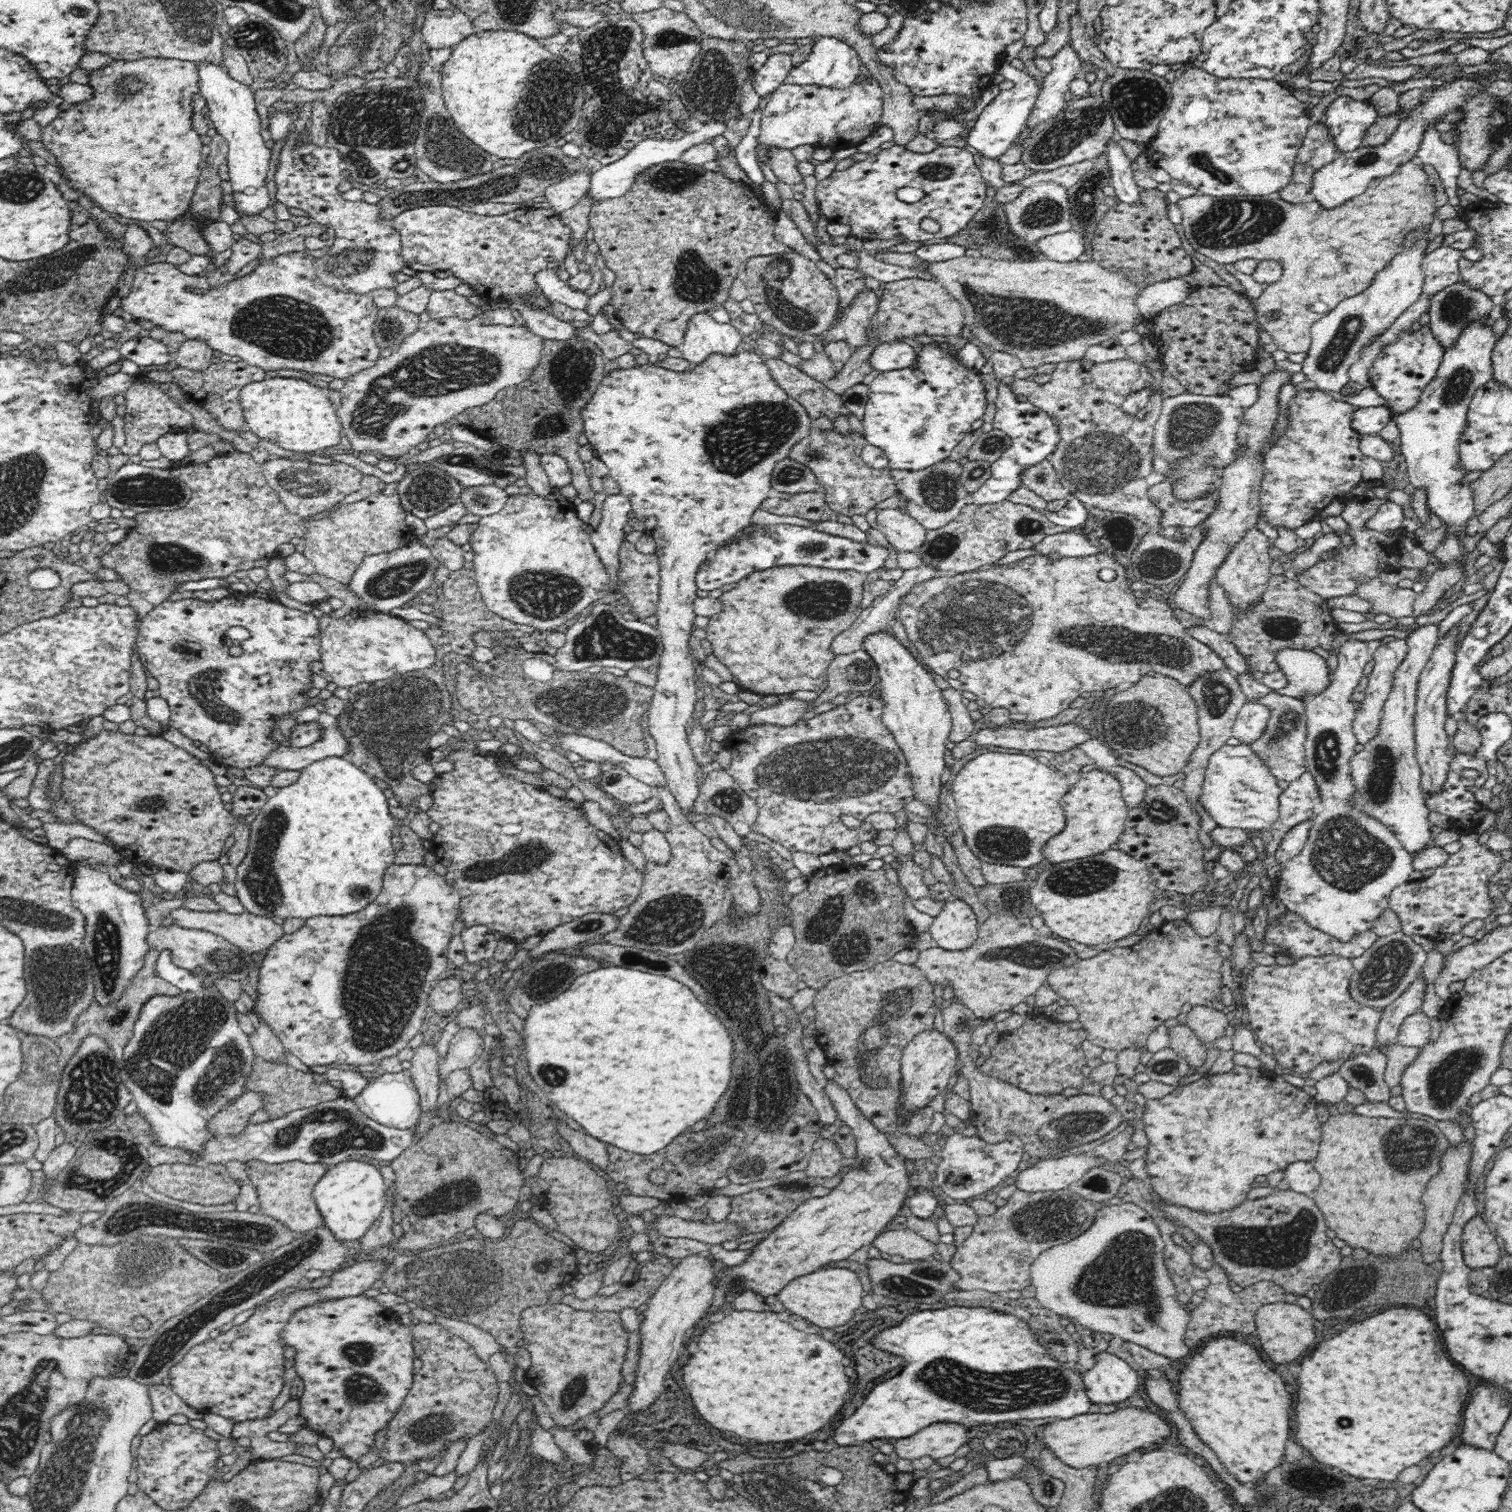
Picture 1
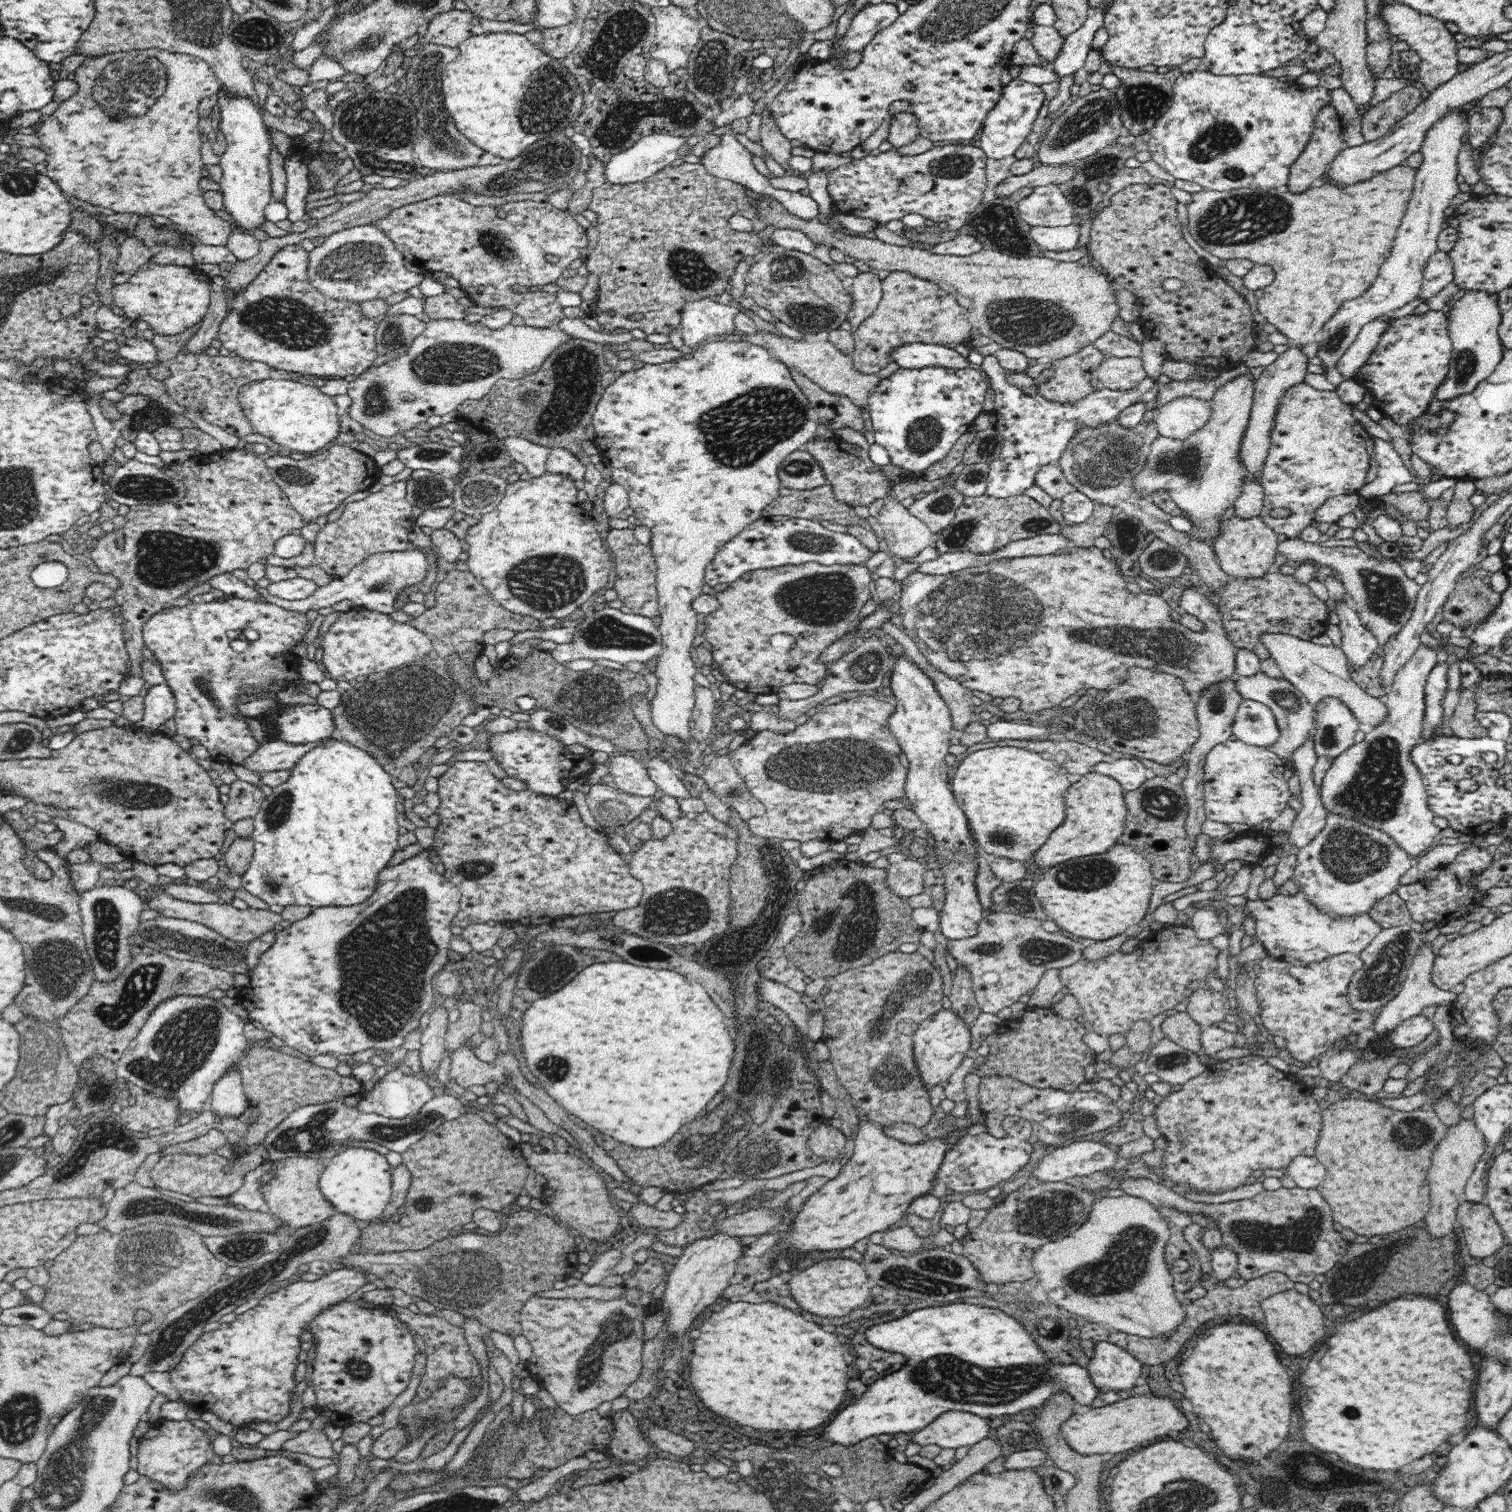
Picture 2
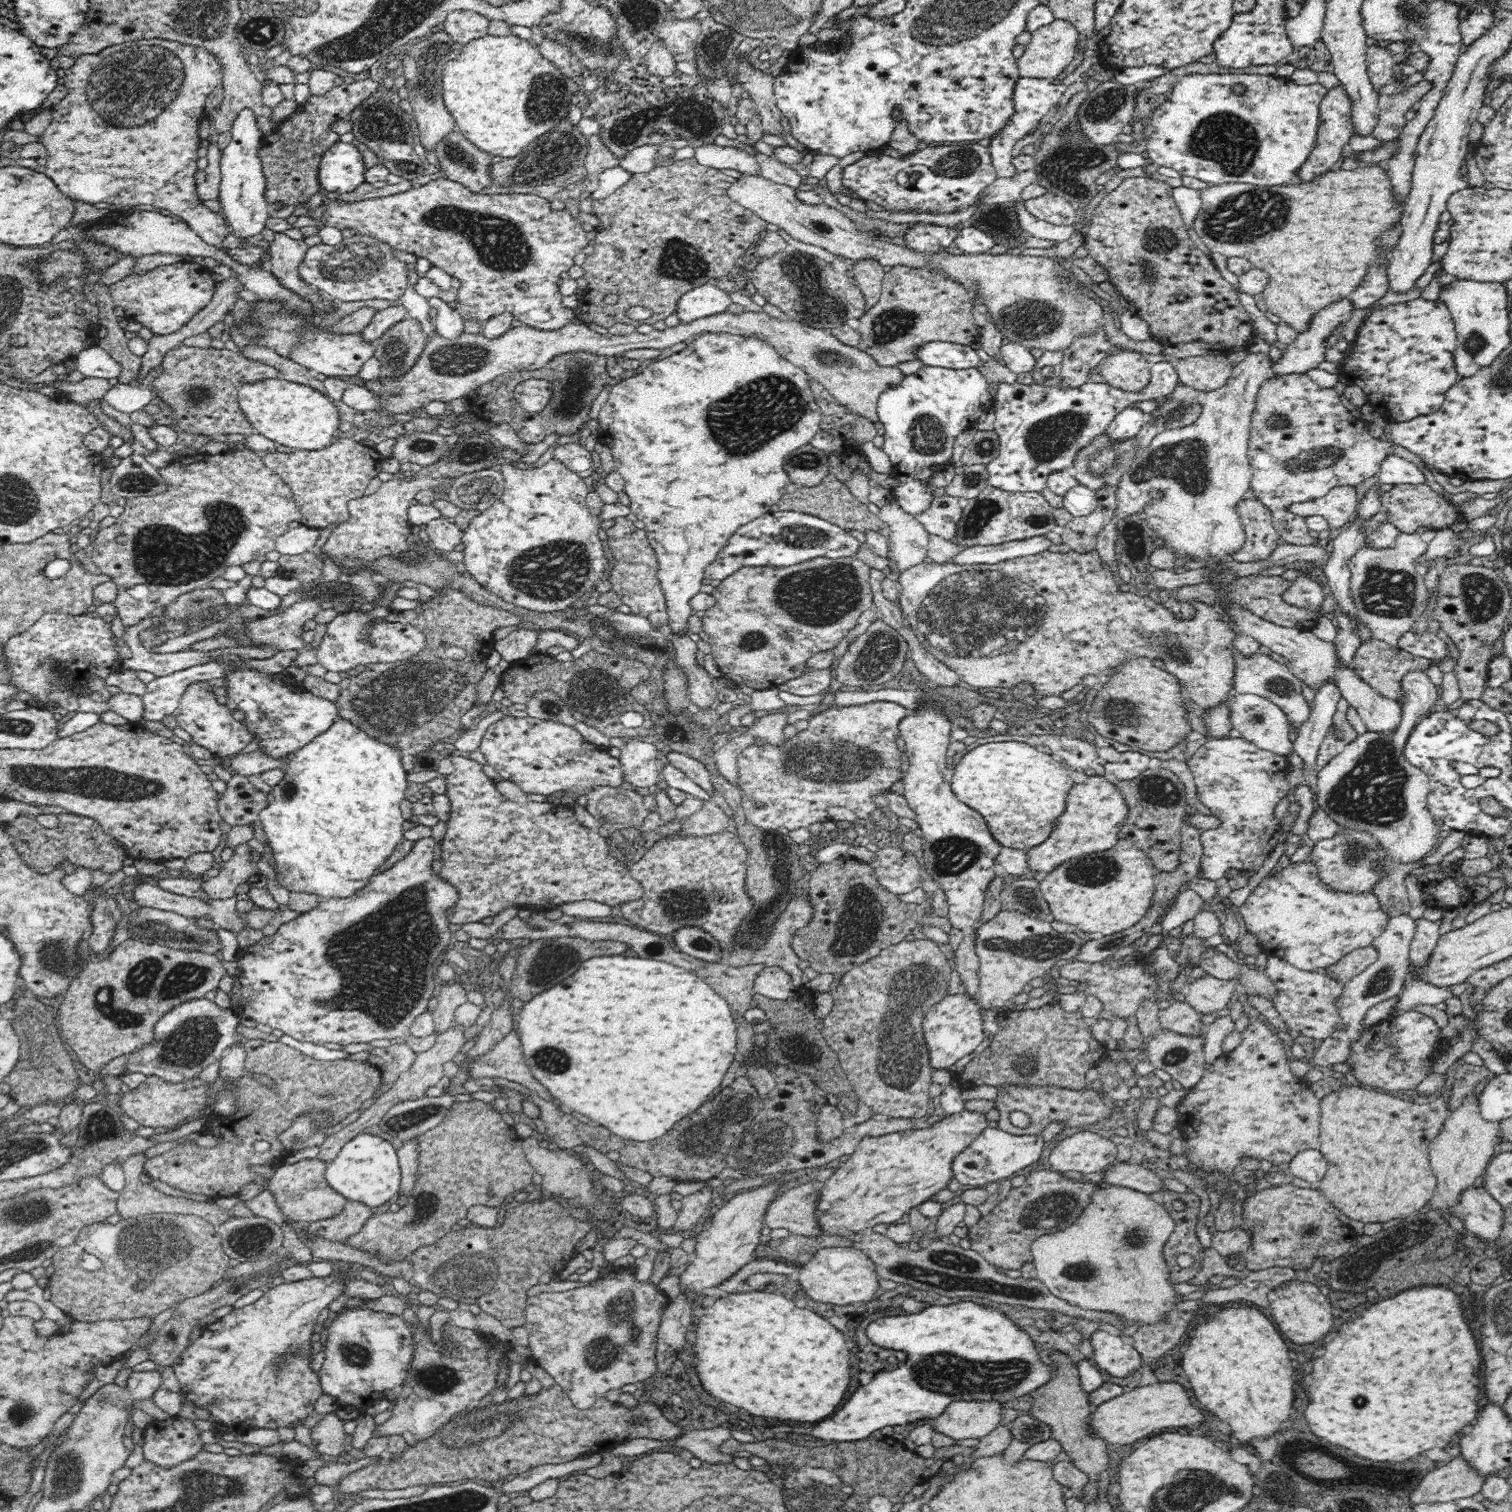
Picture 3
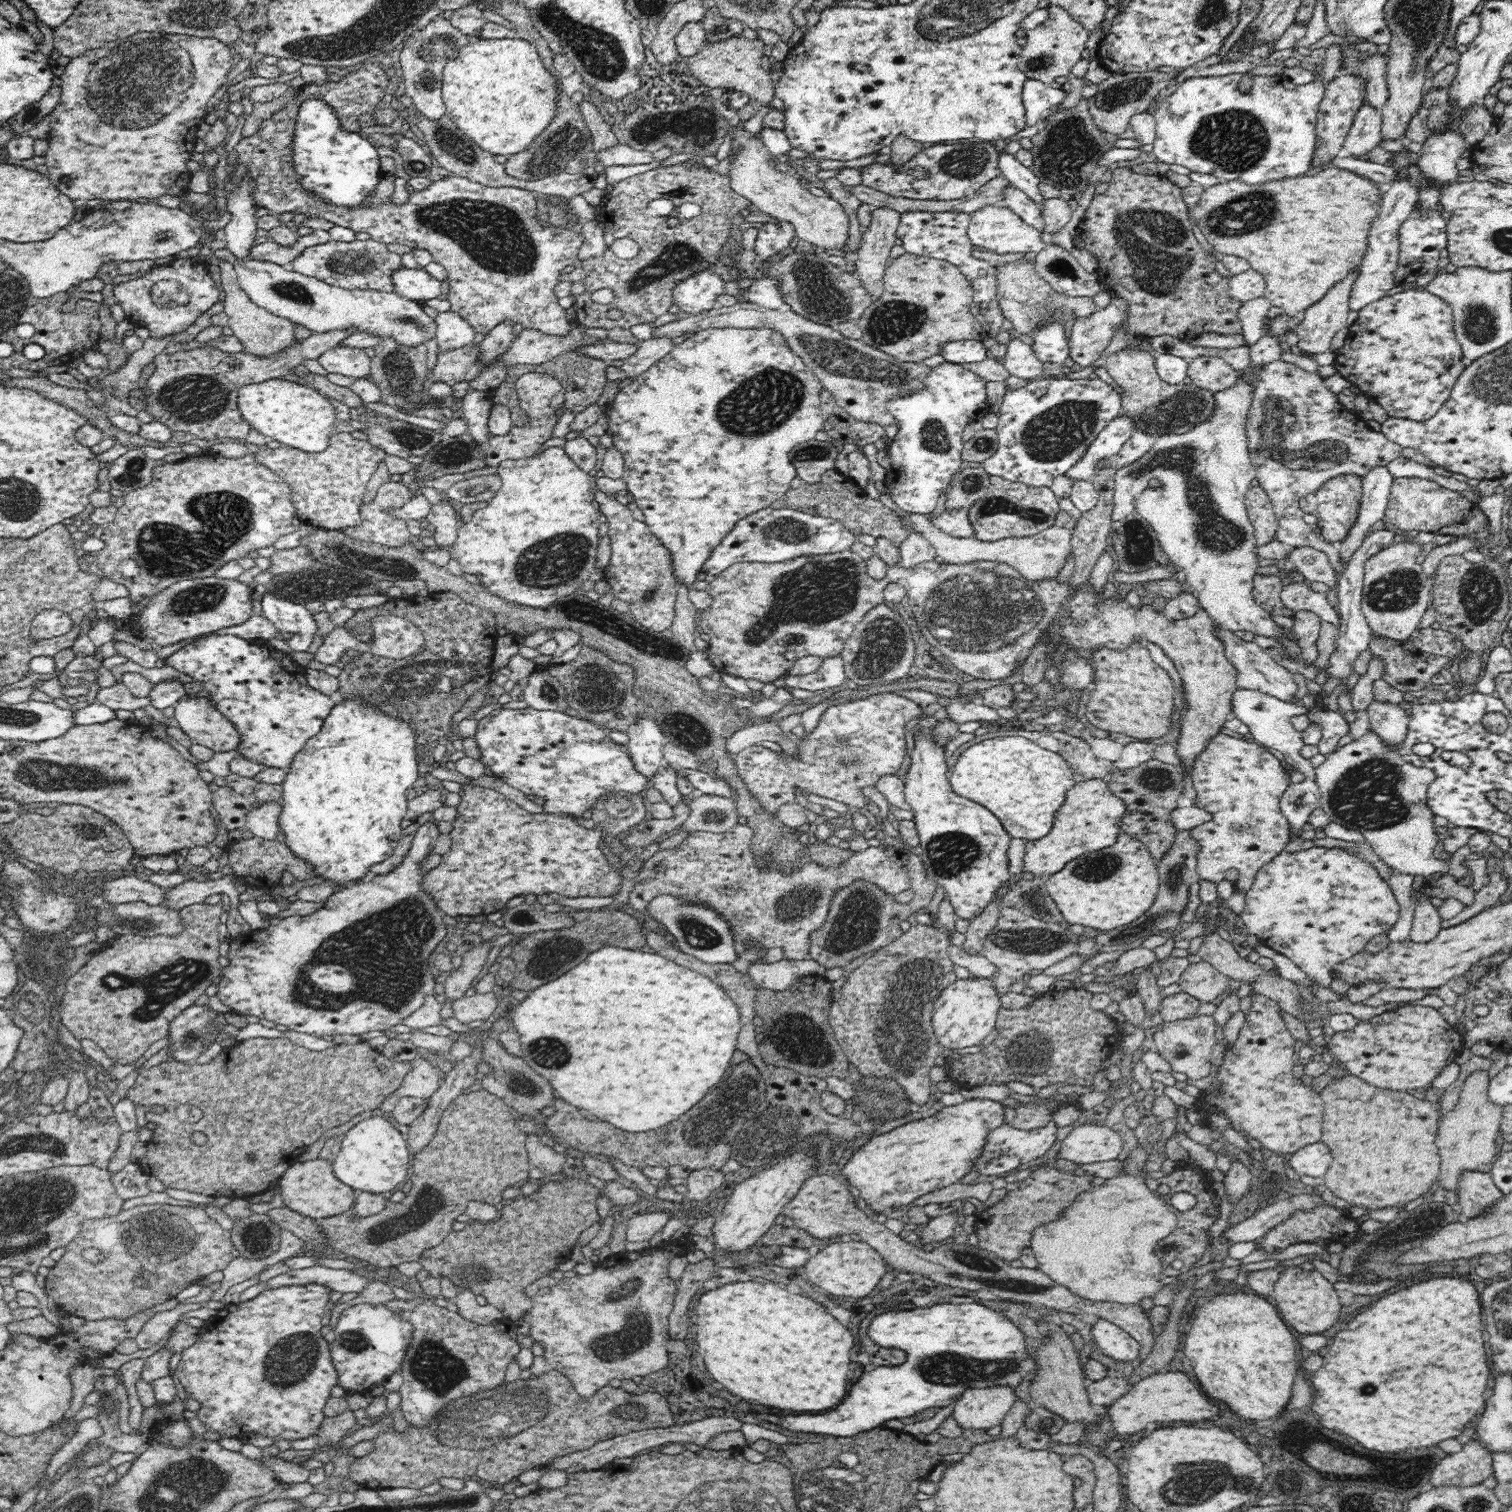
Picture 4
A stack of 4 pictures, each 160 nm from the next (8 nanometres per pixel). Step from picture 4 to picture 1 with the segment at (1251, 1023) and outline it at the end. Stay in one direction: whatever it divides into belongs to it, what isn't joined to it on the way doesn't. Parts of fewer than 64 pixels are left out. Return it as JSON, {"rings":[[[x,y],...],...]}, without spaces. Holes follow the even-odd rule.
{"rings":[[[1234,1066],[1234,1069],[1228,1074],[1206,1076],[1200,1078],[1198,1082],[1192,1082],[1192,1084],[1186,1084],[1186,1086],[1177,1085],[1171,1094],[1160,1098],[1160,1100],[1147,1100],[1141,1121],[1144,1125],[1146,1137],[1148,1137],[1144,1164],[1147,1168],[1151,1190],[1158,1195],[1161,1204],[1164,1204],[1164,1206],[1188,1208],[1193,1212],[1202,1212],[1203,1214],[1222,1214],[1222,1212],[1228,1212],[1232,1208],[1238,1208],[1244,1200],[1247,1200],[1246,1194],[1252,1188],[1252,1180],[1256,1176],[1260,1176],[1260,1174],[1266,1176],[1270,1172],[1284,1170],[1292,1162],[1308,1161],[1316,1158],[1321,1144],[1322,1132],[1315,1107],[1313,1099],[1306,1095],[1306,1092],[1291,1087],[1282,1078],[1277,1078],[1261,1068],[1248,1069],[1244,1066]]]}

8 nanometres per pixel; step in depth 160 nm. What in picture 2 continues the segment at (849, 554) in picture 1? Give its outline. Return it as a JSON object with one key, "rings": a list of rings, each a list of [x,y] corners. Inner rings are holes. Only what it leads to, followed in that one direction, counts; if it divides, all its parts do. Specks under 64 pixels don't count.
{"rings":[[[784,515],[762,516],[722,546],[706,567],[704,582],[713,588],[719,584],[734,583],[750,571],[786,565],[798,566],[809,562],[826,566],[837,564],[865,566],[865,562],[874,553],[850,533],[830,531],[822,527],[818,521]]]}

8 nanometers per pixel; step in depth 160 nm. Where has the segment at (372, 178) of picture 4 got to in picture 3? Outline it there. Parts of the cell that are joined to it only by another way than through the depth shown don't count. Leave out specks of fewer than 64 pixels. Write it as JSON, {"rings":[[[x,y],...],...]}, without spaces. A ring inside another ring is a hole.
{"rings":[[[338,142],[328,148],[320,159],[318,177],[320,185],[329,192],[344,194],[364,183],[362,154],[354,146]]]}

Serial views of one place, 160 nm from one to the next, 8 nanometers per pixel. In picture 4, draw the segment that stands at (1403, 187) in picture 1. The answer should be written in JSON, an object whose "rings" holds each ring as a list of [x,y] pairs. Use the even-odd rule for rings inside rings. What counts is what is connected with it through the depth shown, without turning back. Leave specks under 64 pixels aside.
{"rings":[[[1337,167],[1330,168],[1328,170],[1320,170],[1316,172],[1316,176],[1302,176],[1302,178],[1286,178],[1286,180],[1278,180],[1278,182],[1268,182],[1268,184],[1262,184],[1262,186],[1246,185],[1240,180],[1226,181],[1224,183],[1216,184],[1215,186],[1205,188],[1201,194],[1198,204],[1193,208],[1191,212],[1191,218],[1200,227],[1200,232],[1207,239],[1207,242],[1212,245],[1214,253],[1219,256],[1238,256],[1245,259],[1250,263],[1252,269],[1262,274],[1265,278],[1265,293],[1271,306],[1278,306],[1282,308],[1284,314],[1290,318],[1294,318],[1298,312],[1304,312],[1307,308],[1310,308],[1314,303],[1322,300],[1323,296],[1340,280],[1344,280],[1350,272],[1354,272],[1362,258],[1364,258],[1364,238],[1368,236],[1368,226],[1374,222],[1374,218],[1378,216],[1381,210],[1381,198],[1385,192],[1378,189],[1372,180],[1363,178],[1362,176],[1343,170]]]}

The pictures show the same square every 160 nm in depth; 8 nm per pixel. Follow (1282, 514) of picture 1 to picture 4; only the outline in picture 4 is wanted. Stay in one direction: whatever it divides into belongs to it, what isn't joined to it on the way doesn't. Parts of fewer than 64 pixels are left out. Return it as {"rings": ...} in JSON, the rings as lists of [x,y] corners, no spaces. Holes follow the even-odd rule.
{"rings":[[[1279,359],[1260,367],[1251,381],[1254,395],[1245,426],[1249,439],[1249,456],[1257,468],[1255,479],[1272,501],[1278,519],[1275,539],[1287,544],[1290,549],[1310,546],[1322,551],[1328,555],[1334,570],[1342,572],[1345,566],[1338,559],[1338,544],[1328,542],[1321,535],[1313,533],[1311,525],[1296,524],[1296,500],[1304,499],[1306,495],[1321,489],[1327,480],[1340,475],[1358,475],[1363,478],[1370,470],[1390,464],[1391,460],[1400,455],[1401,448],[1393,440],[1388,440],[1367,417],[1345,409],[1337,396],[1324,385],[1319,374],[1302,370],[1295,364]]]}

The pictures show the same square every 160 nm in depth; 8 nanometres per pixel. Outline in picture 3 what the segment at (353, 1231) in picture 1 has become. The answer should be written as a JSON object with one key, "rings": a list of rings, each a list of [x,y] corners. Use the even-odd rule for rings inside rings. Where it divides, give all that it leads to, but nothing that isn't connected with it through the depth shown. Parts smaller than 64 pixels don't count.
{"rings":[[[360,1134],[346,1143],[338,1156],[327,1163],[325,1170],[325,1179],[334,1191],[348,1202],[358,1202],[370,1209],[380,1207],[398,1195],[400,1178],[397,1151],[390,1142],[370,1134]]]}

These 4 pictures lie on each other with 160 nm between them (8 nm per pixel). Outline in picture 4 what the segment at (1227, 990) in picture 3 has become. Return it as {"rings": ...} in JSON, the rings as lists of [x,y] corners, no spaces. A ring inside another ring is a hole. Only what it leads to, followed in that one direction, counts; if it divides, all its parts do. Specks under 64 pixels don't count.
{"rings":[[[1202,960],[1195,964],[1189,963],[1177,984],[1182,992],[1190,994],[1201,1003],[1218,1003],[1228,993],[1228,979],[1214,965]]]}

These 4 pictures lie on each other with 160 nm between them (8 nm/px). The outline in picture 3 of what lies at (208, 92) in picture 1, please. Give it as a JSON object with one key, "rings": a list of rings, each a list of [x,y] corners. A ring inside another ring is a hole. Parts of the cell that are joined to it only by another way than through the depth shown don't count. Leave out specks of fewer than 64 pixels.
{"rings":[[[241,110],[230,130],[232,141],[222,151],[219,162],[221,182],[218,200],[222,205],[220,213],[225,217],[231,232],[240,239],[248,239],[254,234],[260,234],[266,228],[266,220],[270,217],[269,204],[265,197],[266,178],[262,171],[260,157],[264,136],[258,127],[257,117],[253,110]]]}

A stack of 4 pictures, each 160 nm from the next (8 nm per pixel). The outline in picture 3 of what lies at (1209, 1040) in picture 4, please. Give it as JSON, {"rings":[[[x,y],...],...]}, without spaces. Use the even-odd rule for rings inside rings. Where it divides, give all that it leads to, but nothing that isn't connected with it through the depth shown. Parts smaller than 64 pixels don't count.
{"rings":[[[1160,1029],[1154,1036],[1146,1041],[1148,1061],[1154,1069],[1164,1070],[1172,1079],[1178,1081],[1185,1089],[1192,1089],[1203,1076],[1206,1067],[1204,1051],[1202,1048],[1204,1032],[1199,1037],[1190,1037],[1172,1031]]]}

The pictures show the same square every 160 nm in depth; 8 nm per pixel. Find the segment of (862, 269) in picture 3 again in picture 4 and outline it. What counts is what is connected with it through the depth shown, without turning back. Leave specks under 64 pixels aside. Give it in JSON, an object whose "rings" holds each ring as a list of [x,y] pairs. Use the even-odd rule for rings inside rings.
{"rings":[[[876,207],[869,226],[862,230],[860,248],[852,257],[856,266],[854,274],[874,299],[879,299],[883,293],[889,251],[899,243],[897,230],[901,215],[892,209]]]}

